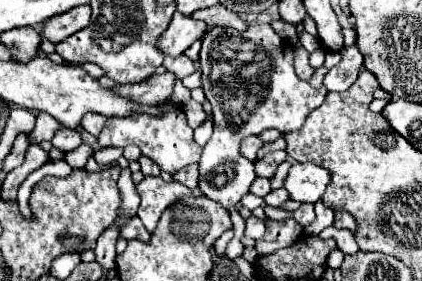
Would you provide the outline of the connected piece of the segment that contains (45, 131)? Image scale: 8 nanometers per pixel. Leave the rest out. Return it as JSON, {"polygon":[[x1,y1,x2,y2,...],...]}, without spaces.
{"polygon":[[39,114,37,116,37,126,31,134,27,134,27,142,29,144,41,144,45,140,51,140,55,130,59,130,61,126,57,124,55,118,49,118,49,114]]}

